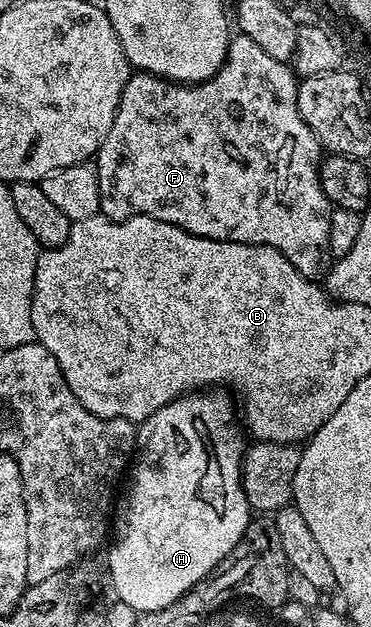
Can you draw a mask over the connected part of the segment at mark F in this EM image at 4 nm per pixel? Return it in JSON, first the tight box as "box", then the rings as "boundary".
{"box":[94,35,333,278],"boundary":[[[242,35],[232,36],[227,44],[227,58],[217,71],[217,75],[197,85],[180,85],[177,81],[167,81],[163,77],[154,77],[151,73],[132,72],[121,91],[113,127],[109,127],[109,135],[105,135],[97,160],[94,162],[99,176],[99,213],[111,221],[124,221],[130,217],[161,219],[165,223],[173,223],[189,231],[194,237],[204,237],[214,241],[268,245],[281,251],[281,255],[285,255],[285,259],[289,259],[289,263],[293,263],[293,267],[297,267],[297,271],[303,277],[322,278],[333,261],[329,251],[329,219],[333,206],[325,191],[321,191],[319,182],[321,146],[311,128],[305,123],[305,119],[301,119],[297,111],[298,90],[297,74],[288,62],[273,59],[273,55],[261,51],[261,47],[253,43],[253,39]]]}

